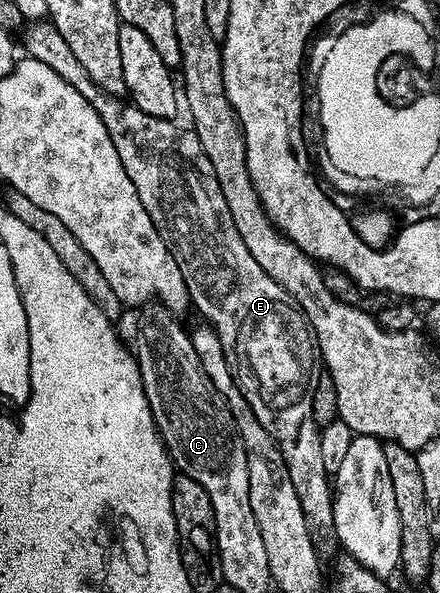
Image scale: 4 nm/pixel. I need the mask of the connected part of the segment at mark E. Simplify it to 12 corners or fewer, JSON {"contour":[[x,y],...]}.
{"contour":[[22,34],[101,116],[237,388],[334,559],[317,343],[253,260],[194,129],[93,84]]}

